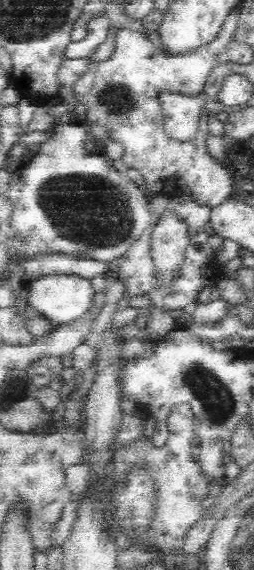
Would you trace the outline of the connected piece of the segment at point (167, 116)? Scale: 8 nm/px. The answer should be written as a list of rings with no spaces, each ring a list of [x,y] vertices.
[[[215,66],[215,68],[209,72],[209,76],[207,77],[201,95],[183,96],[173,92],[165,92],[165,90],[161,90],[161,92],[159,92],[159,105],[161,106],[164,113],[163,129],[165,129],[167,136],[183,142],[193,140],[197,132],[197,122],[199,122],[201,117],[217,117],[217,115],[221,112],[228,114],[237,112],[238,108],[223,106],[223,104],[220,104],[220,101],[218,100],[218,95],[221,91],[223,81],[227,76],[229,76],[228,68],[229,66],[225,68],[223,67],[223,69],[220,71],[220,66]]]

